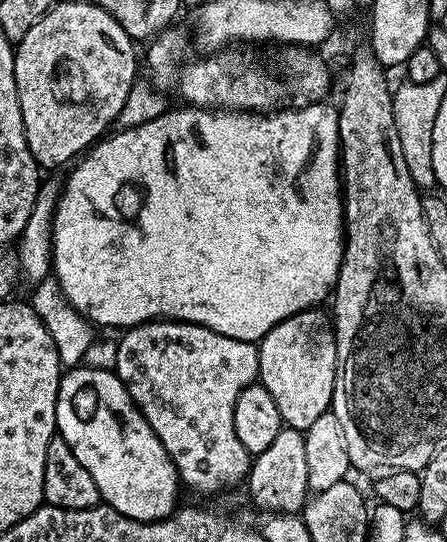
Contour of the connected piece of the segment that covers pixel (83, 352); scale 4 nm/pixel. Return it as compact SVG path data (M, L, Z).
M54 278L42 280L40 284L34 285L30 289L30 292L30 306L41 318L41 322L45 322L45 330L49 330L49 338L53 338L53 342L57 346L59 363L64 369L73 368L82 364L93 370L105 370L106 372L115 369L117 366L118 339L95 340L96 329L93 327L91 321L84 318L67 301L65 294L59 288L59 283Z

